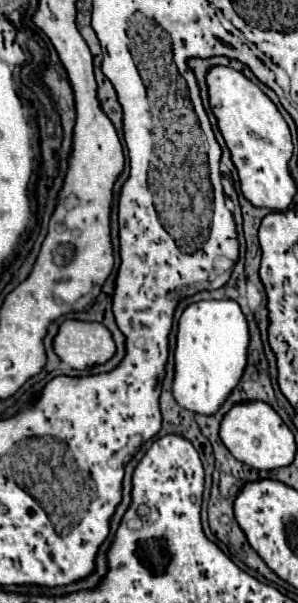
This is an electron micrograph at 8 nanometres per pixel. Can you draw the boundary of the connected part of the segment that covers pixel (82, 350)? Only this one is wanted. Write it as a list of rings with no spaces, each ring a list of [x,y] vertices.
[[[66,320],[56,338],[54,352],[74,370],[106,364],[116,354],[116,344],[104,324]]]

